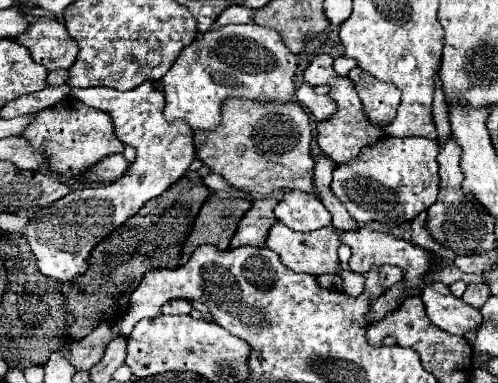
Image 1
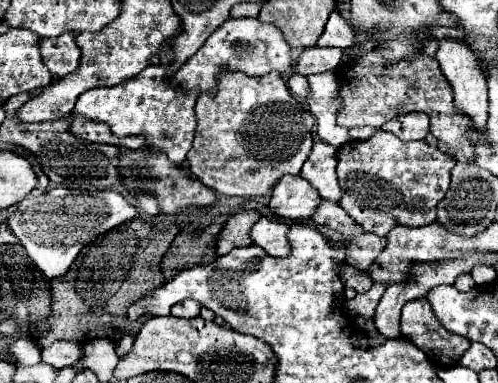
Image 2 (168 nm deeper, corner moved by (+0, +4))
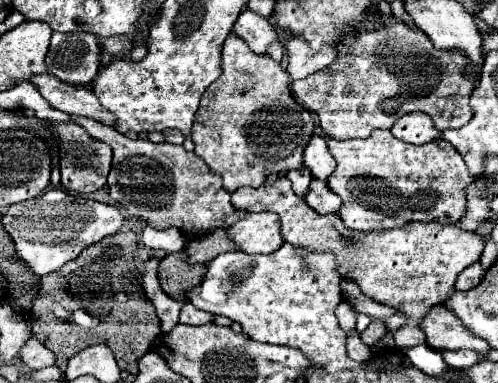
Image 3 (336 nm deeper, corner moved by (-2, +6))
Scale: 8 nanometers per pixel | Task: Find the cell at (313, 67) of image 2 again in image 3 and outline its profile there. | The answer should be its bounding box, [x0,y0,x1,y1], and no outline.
[286,36,336,80]

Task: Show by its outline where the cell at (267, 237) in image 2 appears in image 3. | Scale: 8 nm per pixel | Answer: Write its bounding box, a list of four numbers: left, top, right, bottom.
[228,212,284,254]

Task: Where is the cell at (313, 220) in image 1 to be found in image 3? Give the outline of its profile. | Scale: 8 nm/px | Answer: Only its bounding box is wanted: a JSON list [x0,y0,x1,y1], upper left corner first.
[286,168,312,198]

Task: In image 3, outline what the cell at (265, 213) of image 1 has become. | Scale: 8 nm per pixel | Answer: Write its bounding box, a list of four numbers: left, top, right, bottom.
[186,228,236,262]

